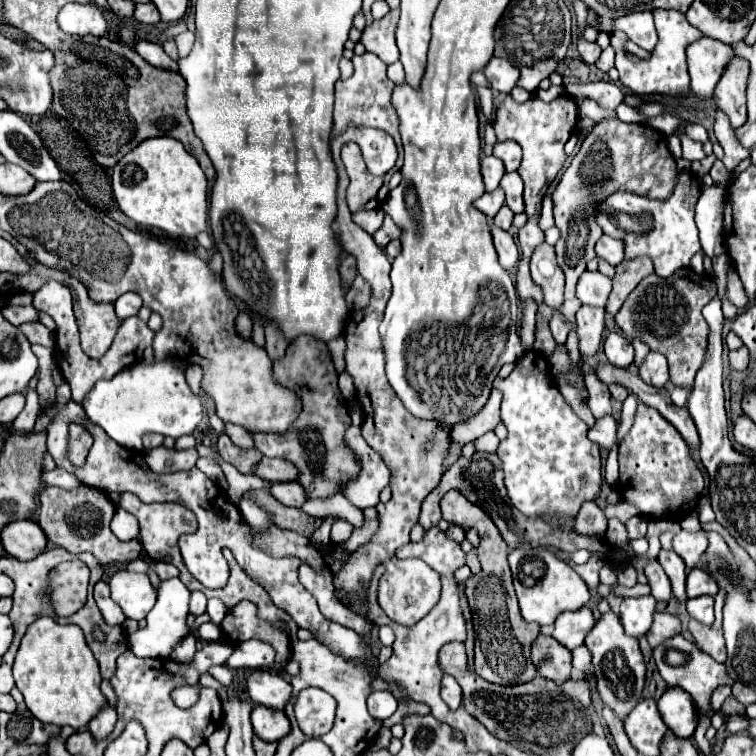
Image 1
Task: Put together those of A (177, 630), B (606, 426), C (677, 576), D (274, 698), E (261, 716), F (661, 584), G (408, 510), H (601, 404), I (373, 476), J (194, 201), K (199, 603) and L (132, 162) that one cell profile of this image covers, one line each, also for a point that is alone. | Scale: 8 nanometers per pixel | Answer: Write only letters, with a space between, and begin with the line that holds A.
A
B
C
D
E
F
G
H
I
J L
K

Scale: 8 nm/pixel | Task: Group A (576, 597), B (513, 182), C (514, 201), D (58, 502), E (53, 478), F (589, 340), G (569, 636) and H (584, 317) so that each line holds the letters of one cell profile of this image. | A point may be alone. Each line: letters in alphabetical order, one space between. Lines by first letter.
A
B C
D
E
F H
G

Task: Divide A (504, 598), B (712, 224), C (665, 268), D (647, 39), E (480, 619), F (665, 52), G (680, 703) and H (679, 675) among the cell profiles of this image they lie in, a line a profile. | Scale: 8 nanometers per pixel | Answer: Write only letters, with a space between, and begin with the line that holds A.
A E
B
C
D
F
G
H

